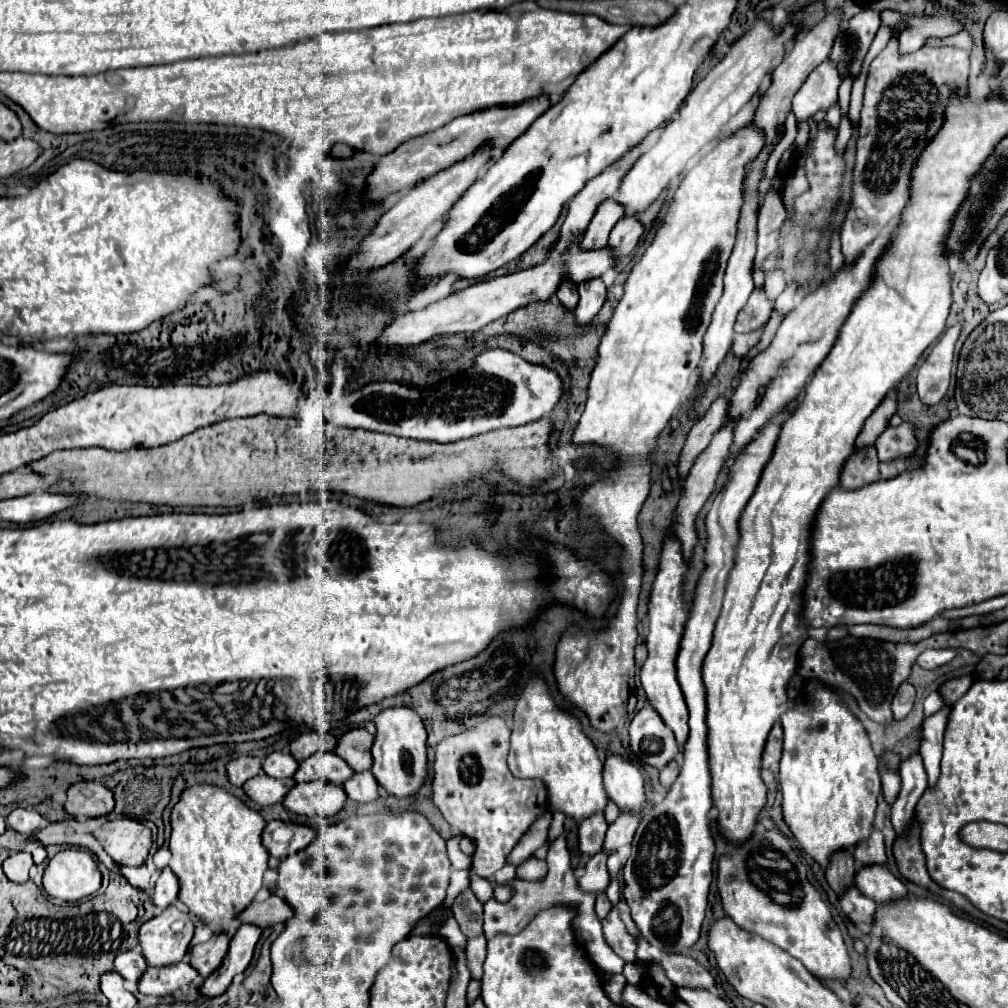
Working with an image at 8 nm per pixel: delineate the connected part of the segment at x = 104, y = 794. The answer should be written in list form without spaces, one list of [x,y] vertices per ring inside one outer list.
[[[77,782],[67,790],[65,810],[77,820],[111,814],[113,806],[115,802],[111,790],[107,790],[99,782]]]

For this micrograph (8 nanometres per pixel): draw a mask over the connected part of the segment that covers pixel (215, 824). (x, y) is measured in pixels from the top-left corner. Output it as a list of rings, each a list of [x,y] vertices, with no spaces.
[[[201,784],[191,786],[181,794],[171,812],[171,828],[169,850],[173,858],[169,866],[181,882],[179,900],[189,908],[191,914],[195,914],[205,926],[209,926],[213,934],[227,934],[231,938],[233,918],[237,918],[237,914],[241,914],[241,910],[245,910],[245,906],[249,906],[255,894],[263,888],[263,874],[269,860],[269,854],[261,844],[265,820],[259,812],[249,810],[239,798],[227,794],[227,790]]]

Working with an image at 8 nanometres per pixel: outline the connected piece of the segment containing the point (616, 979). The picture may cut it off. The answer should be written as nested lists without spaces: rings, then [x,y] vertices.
[[[607,974],[605,992],[617,1004],[621,1004],[621,990],[623,990],[623,986],[625,986],[625,976],[623,974]]]

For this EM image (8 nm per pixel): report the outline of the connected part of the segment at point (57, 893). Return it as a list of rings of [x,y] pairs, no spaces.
[[[61,850],[43,872],[43,888],[51,898],[75,902],[101,888],[101,872],[89,852]]]

